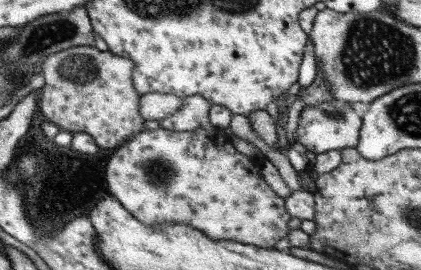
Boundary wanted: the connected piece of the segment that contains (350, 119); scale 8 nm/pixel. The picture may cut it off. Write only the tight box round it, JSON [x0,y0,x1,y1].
[294,100,362,154]

